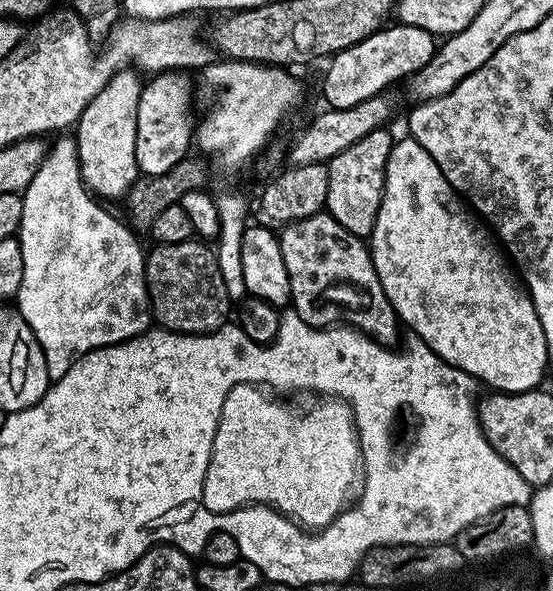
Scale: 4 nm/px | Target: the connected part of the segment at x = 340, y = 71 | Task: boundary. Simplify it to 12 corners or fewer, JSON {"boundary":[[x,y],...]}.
{"boundary":[[392,23],[335,54],[324,97],[345,109],[411,78],[436,54]]}

